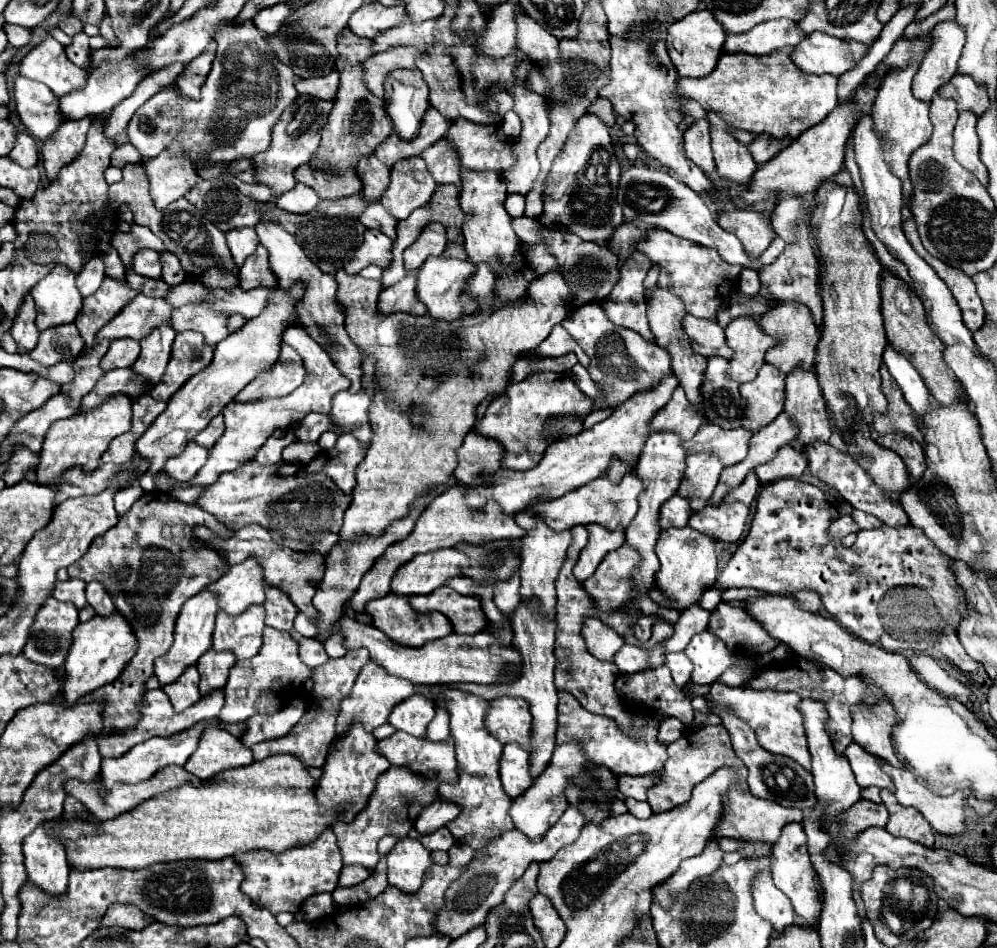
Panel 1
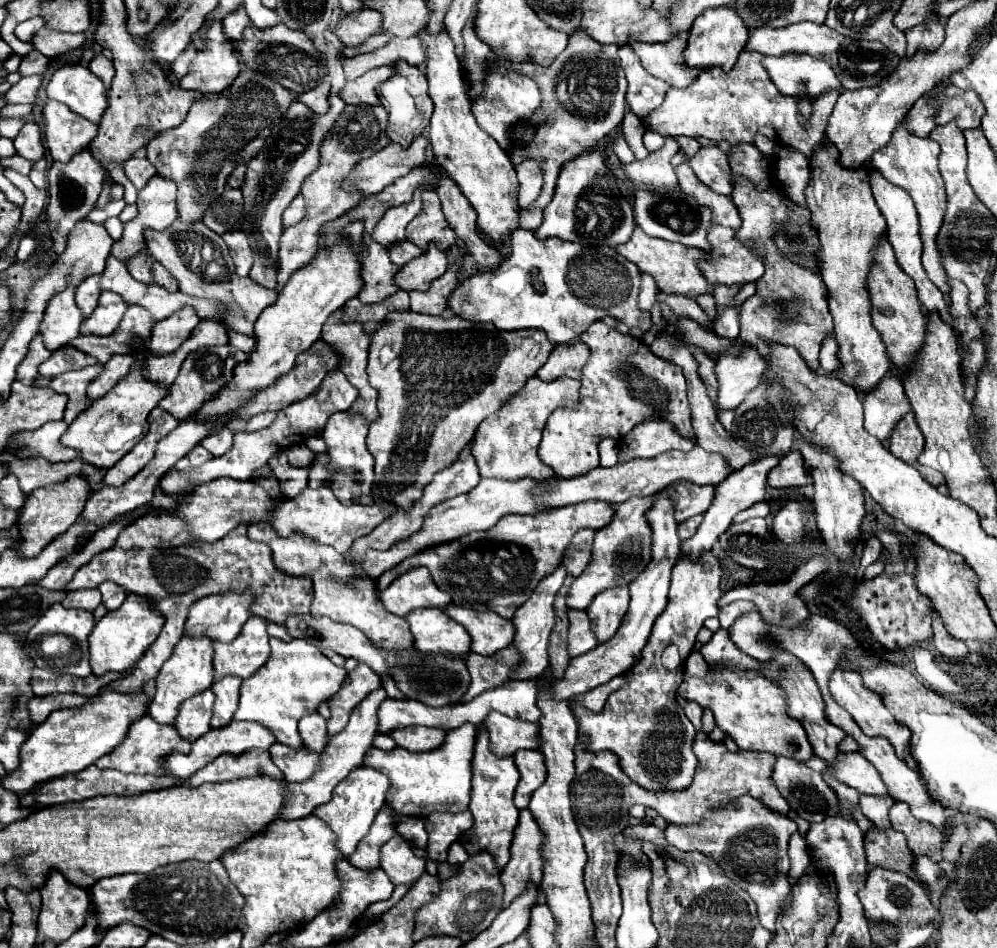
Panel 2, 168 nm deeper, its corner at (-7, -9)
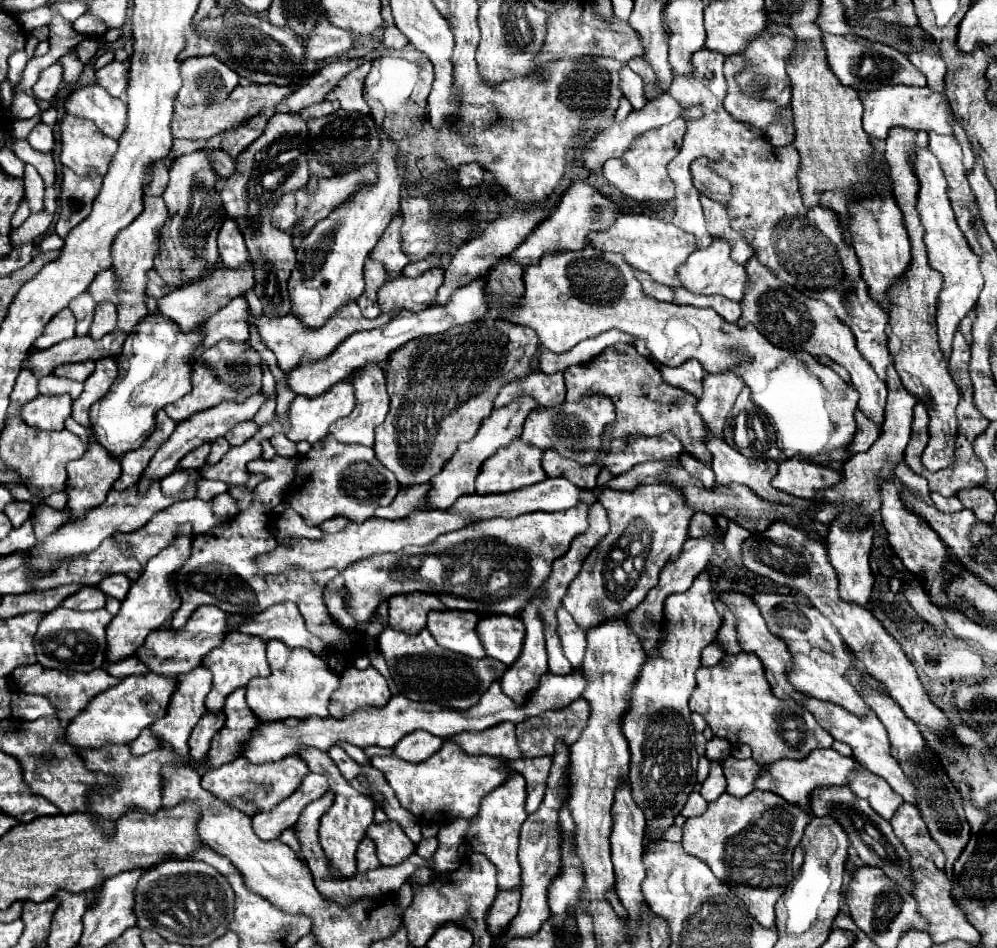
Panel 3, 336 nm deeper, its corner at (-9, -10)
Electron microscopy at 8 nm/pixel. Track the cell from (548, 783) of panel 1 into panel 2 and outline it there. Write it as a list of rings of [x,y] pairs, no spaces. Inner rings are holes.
[[[528,808],[520,810],[520,820],[510,848],[512,856],[500,874],[504,884],[504,906],[510,906],[516,896],[526,892],[530,882],[534,882],[534,886],[540,884],[542,868],[546,862],[542,856],[542,844],[544,834],[538,828],[536,818]]]

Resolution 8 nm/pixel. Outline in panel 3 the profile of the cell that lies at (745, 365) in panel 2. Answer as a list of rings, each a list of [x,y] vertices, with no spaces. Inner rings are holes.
[[[730,371],[720,375],[704,375],[702,395],[696,399],[696,413],[702,417],[712,435],[722,435],[726,417],[742,387],[744,383],[740,383],[740,377],[732,375]]]

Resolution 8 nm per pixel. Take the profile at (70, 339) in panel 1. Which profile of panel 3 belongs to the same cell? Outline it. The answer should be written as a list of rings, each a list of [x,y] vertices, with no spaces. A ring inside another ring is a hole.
[[[86,361],[80,365],[60,365],[54,375],[58,377],[66,377],[66,379],[74,379],[74,381],[86,381],[94,371],[94,363]]]

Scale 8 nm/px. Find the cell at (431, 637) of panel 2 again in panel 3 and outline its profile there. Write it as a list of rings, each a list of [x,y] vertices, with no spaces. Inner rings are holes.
[[[432,611],[428,613],[428,631],[432,633],[432,637],[438,641],[438,645],[446,647],[446,649],[452,649],[454,653],[462,653],[462,655],[468,655],[468,657],[486,657],[486,651],[482,647],[482,641],[478,637],[478,621],[480,621],[480,615],[474,613],[474,611]]]

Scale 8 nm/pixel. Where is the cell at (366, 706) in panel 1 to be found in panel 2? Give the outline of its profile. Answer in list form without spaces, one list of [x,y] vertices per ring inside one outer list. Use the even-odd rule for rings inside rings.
[[[378,688],[374,692],[370,692],[350,714],[350,720],[346,724],[346,728],[334,736],[334,744],[330,744],[330,748],[326,748],[322,752],[322,768],[316,772],[316,776],[310,776],[310,780],[298,782],[298,784],[288,784],[288,800],[280,812],[280,818],[304,818],[310,816],[314,812],[316,806],[326,804],[326,800],[330,800],[332,790],[336,788],[338,780],[344,780],[346,772],[350,772],[350,768],[356,768],[358,764],[364,762],[366,752],[372,748],[372,740],[378,734],[378,708],[380,704],[388,698],[384,688]]]

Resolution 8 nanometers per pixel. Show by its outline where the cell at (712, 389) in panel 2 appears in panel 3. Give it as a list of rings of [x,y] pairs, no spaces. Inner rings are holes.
[[[686,361],[684,365],[676,367],[676,369],[668,369],[668,367],[660,367],[660,373],[662,373],[662,379],[668,383],[668,385],[674,385],[674,387],[682,387],[686,389],[688,393],[692,395],[700,395],[700,381],[704,377],[704,369],[698,361]]]

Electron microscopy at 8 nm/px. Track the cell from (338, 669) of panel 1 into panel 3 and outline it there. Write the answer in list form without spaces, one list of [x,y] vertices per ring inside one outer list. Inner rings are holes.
[[[350,667],[342,673],[340,687],[332,695],[330,715],[346,717],[362,707],[384,707],[388,697],[392,697],[388,683],[374,667]]]

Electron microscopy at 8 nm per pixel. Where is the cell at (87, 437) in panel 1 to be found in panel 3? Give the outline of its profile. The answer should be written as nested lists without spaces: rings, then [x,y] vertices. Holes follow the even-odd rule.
[[[146,315],[132,329],[132,333],[124,341],[124,345],[116,357],[116,363],[122,363],[122,365],[118,365],[118,377],[116,377],[112,389],[106,393],[106,397],[96,401],[90,409],[90,423],[94,429],[94,439],[100,445],[104,445],[110,455],[122,457],[126,451],[138,449],[150,437],[150,433],[154,429],[154,415],[162,407],[178,401],[180,397],[184,397],[192,389],[190,375],[192,375],[194,349],[200,345],[202,337],[204,337],[204,333],[200,327],[186,331],[186,333],[184,331],[180,333],[180,327],[166,315]]]

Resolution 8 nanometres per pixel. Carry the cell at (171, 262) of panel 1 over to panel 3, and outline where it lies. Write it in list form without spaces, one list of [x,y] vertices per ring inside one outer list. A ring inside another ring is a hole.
[[[150,269],[150,271],[148,271],[146,293],[148,293],[150,297],[154,297],[154,299],[160,299],[160,297],[164,297],[168,291],[170,291],[170,289],[168,289],[168,285],[164,285],[164,281],[160,281],[160,275],[158,275],[154,269]]]

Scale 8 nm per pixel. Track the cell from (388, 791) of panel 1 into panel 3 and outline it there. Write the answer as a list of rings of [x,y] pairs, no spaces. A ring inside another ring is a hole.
[[[368,837],[362,839],[362,843],[358,845],[356,861],[358,861],[358,871],[360,873],[368,873],[370,869],[378,869],[380,867],[380,861],[376,857],[376,847],[372,845],[372,841]]]

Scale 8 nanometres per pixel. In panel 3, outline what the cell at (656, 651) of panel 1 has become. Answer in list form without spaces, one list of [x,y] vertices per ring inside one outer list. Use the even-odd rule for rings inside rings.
[[[700,573],[692,587],[666,599],[668,631],[660,643],[660,655],[648,657],[640,679],[632,691],[630,711],[624,715],[622,731],[630,745],[630,785],[632,799],[646,817],[644,845],[662,841],[664,831],[674,825],[680,809],[696,783],[698,753],[694,749],[694,729],[690,723],[688,701],[696,687],[696,671],[700,667],[700,653],[716,639],[718,611],[714,607],[714,593],[708,573]]]

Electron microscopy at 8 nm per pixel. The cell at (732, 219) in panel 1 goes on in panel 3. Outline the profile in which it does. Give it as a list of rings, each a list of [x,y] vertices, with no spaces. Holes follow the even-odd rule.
[[[712,241],[706,249],[696,249],[678,269],[676,275],[680,285],[696,295],[722,295],[730,301],[740,301],[744,295],[744,287],[748,283],[748,273],[742,265],[736,265],[730,257],[730,245],[726,241]]]

